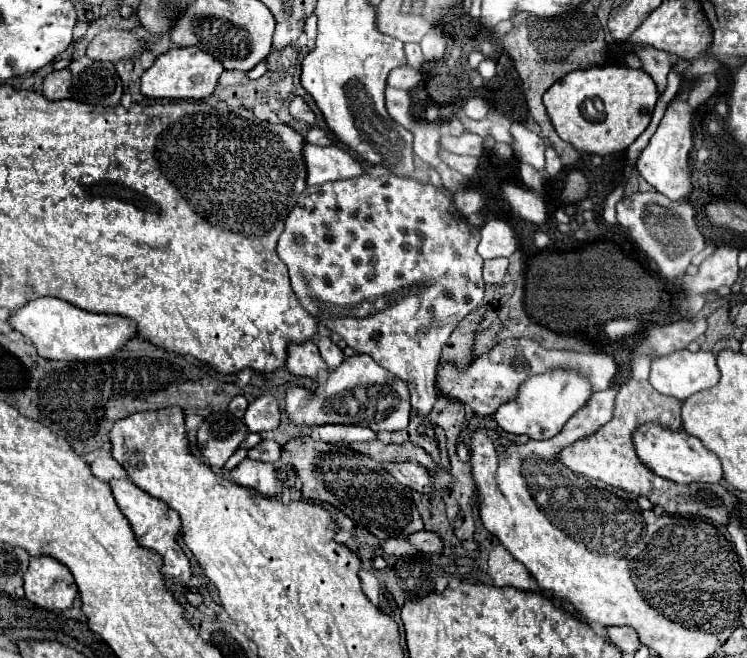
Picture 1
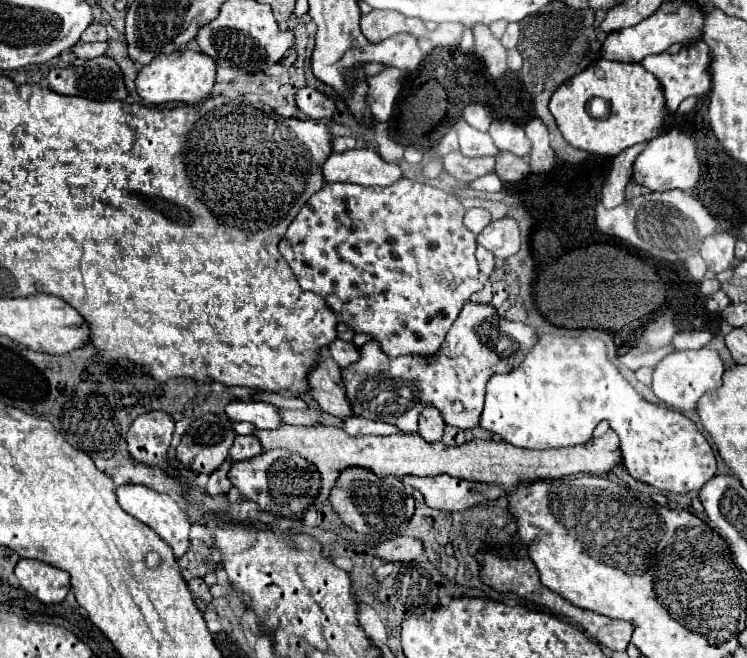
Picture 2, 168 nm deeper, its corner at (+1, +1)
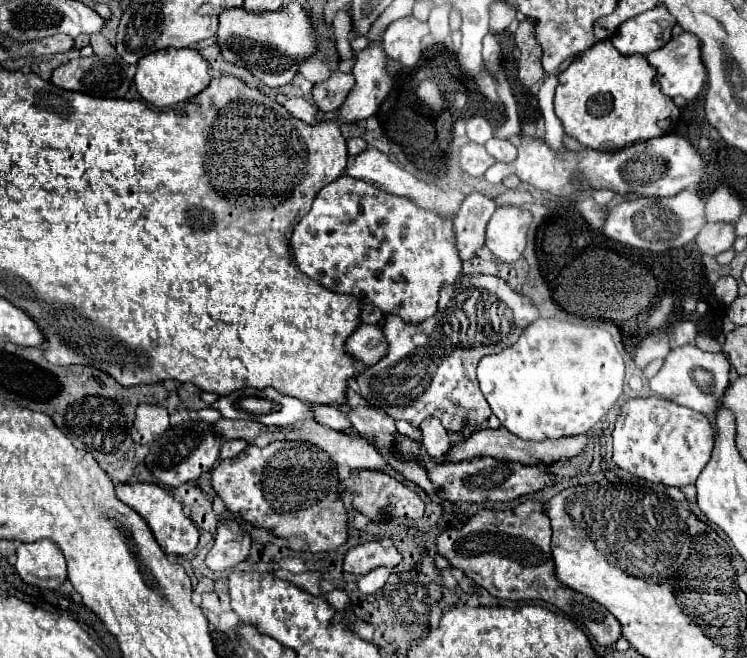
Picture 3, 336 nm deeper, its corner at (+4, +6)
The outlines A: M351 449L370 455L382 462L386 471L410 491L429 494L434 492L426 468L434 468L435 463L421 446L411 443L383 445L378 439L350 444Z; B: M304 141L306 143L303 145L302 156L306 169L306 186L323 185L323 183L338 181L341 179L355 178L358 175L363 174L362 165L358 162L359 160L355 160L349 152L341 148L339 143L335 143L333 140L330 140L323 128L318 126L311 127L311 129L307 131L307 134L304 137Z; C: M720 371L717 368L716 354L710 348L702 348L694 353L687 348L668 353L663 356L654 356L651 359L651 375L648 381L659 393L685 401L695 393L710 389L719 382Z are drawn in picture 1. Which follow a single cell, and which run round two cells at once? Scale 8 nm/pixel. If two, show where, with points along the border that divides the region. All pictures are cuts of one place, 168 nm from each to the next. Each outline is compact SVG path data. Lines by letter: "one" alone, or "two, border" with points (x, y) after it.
A: two, border (382, 462), (416, 461), (425, 468)
B: two, border (306, 142), (320, 145), (333, 142)
C: one

